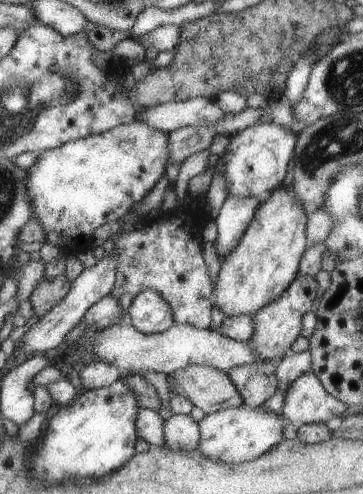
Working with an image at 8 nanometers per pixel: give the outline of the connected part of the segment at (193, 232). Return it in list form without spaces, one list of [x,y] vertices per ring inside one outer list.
[[[197,201],[189,208],[176,207],[171,212],[161,212],[159,220],[149,222],[141,230],[137,226],[130,233],[111,235],[118,259],[110,295],[118,300],[120,309],[126,315],[135,295],[151,289],[167,302],[175,325],[192,324],[200,329],[210,328],[212,286],[200,248],[203,242],[200,230],[209,219],[211,217],[204,214],[204,207]]]

